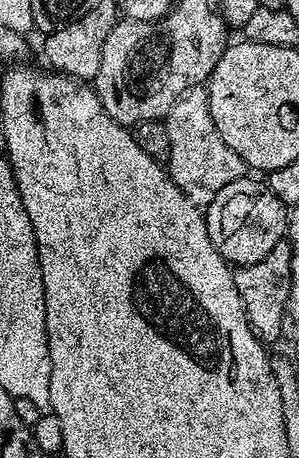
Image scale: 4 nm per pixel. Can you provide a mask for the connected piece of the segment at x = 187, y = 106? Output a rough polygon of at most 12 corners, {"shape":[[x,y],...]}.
{"shape":[[205,86],[184,89],[164,122],[170,180],[209,205],[246,162],[220,137]]}

